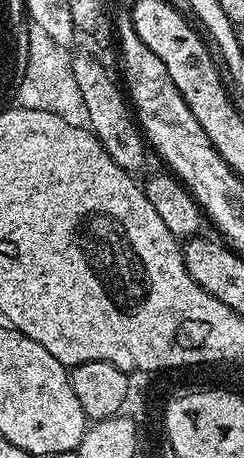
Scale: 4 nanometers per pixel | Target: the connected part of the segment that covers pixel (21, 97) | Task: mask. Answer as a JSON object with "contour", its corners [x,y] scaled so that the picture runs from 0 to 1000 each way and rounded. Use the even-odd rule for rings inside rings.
{"contour":[[[123,50],[115,72],[115,133],[86,151],[86,177],[70,194],[66,223],[94,236],[176,238],[180,245],[225,247],[311,277],[352,277],[365,271],[357,229],[328,210],[324,186],[291,157],[291,124],[270,105],[225,96],[164,55]]]}

